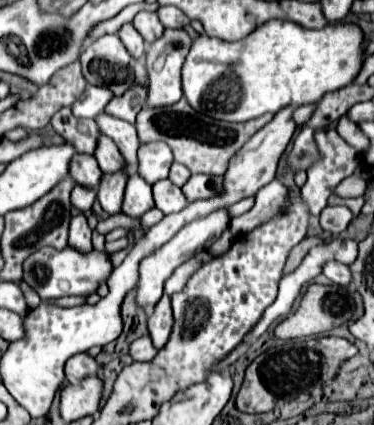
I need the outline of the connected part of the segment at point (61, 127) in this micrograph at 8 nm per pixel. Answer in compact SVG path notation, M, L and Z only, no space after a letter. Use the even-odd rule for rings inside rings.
M63 108L63 110L55 112L53 130L63 140L69 140L71 146L75 146L75 150L81 154L93 154L93 150L97 146L99 128L97 128L95 120L75 118L71 114L71 108Z

